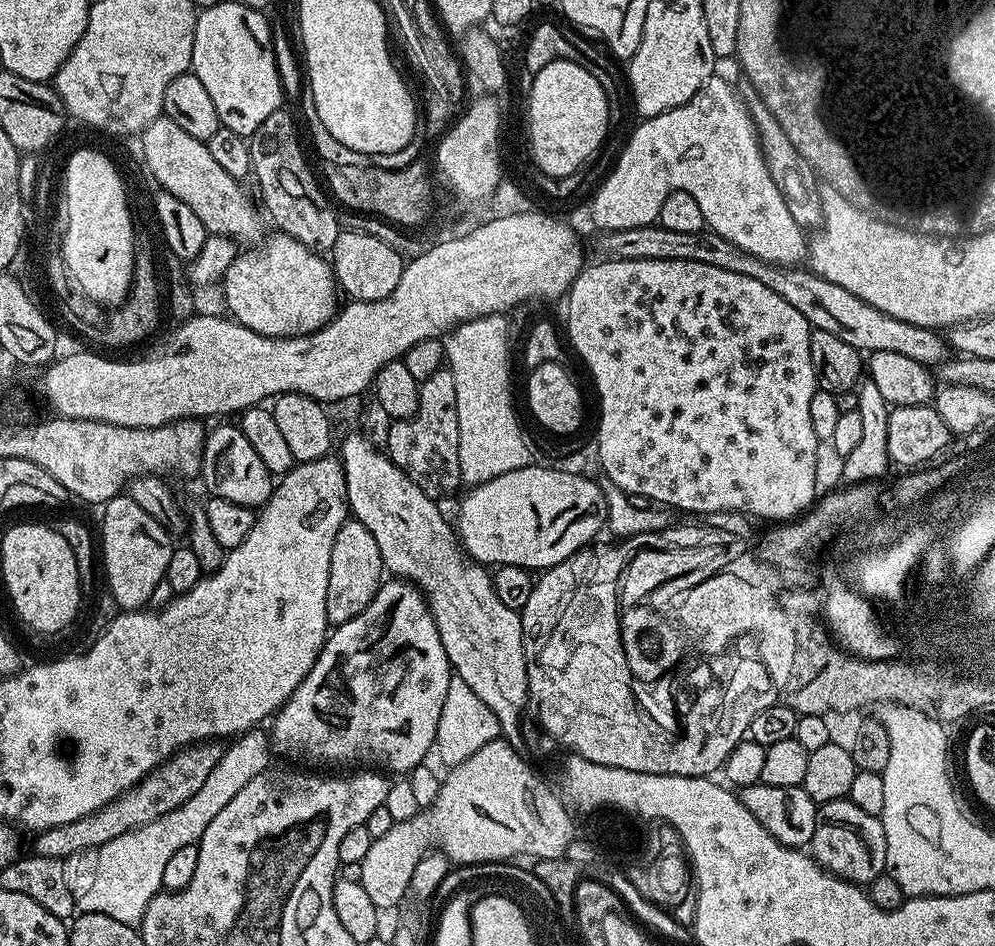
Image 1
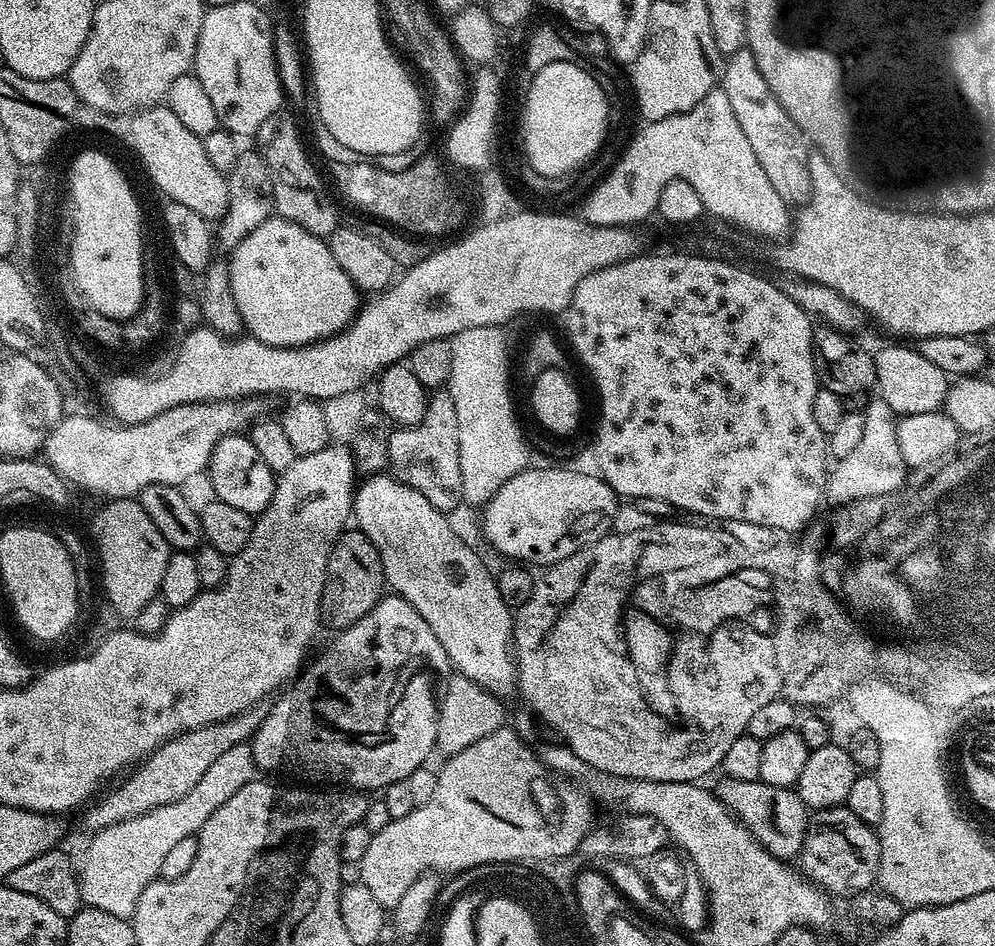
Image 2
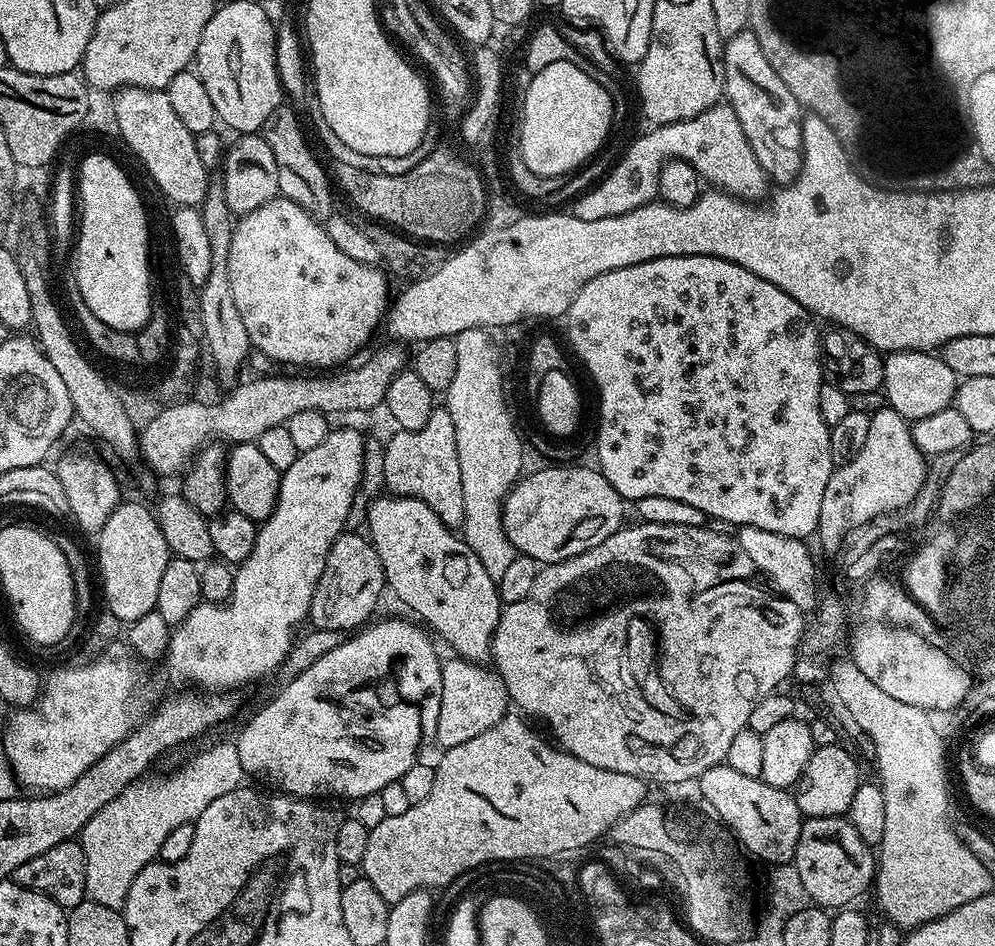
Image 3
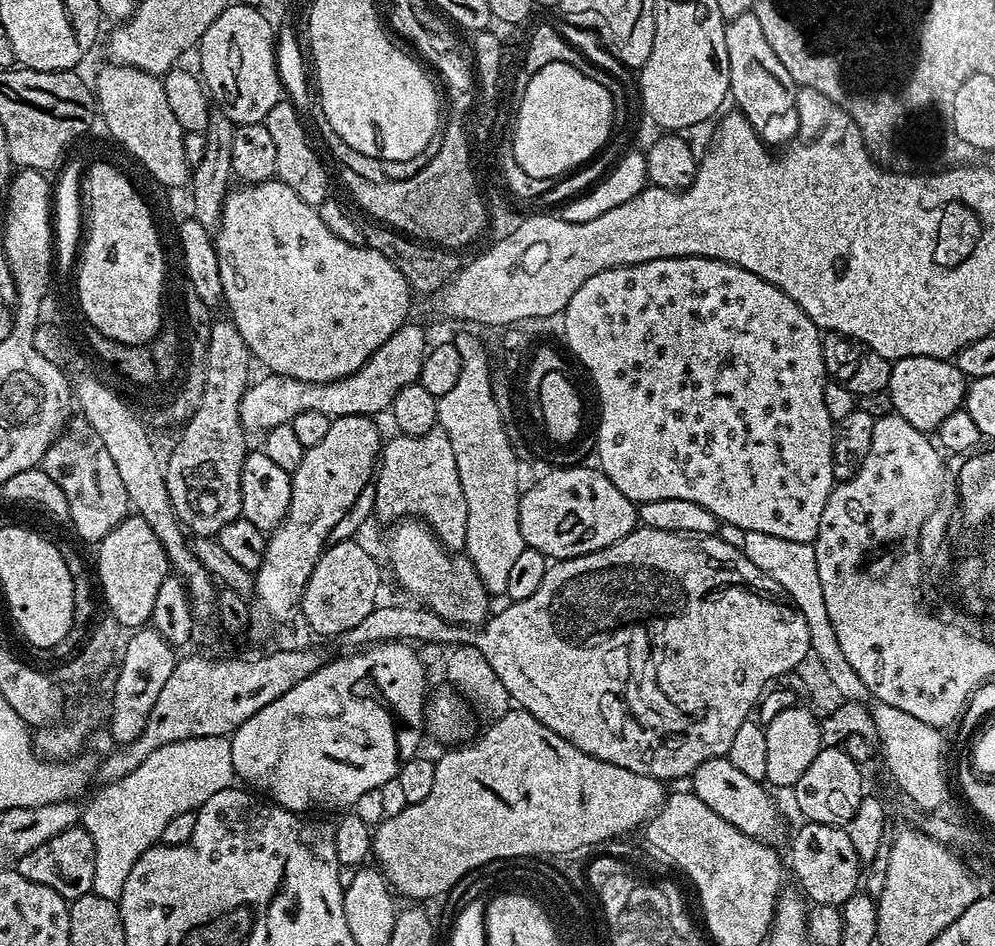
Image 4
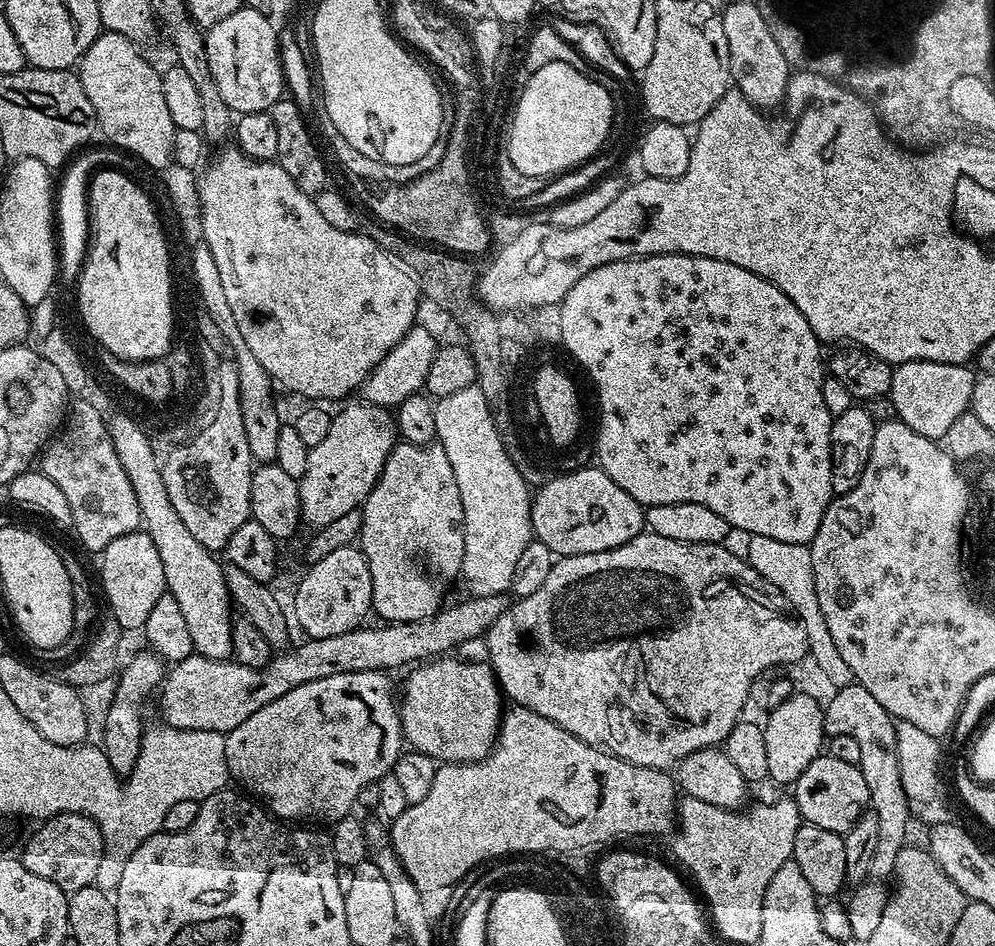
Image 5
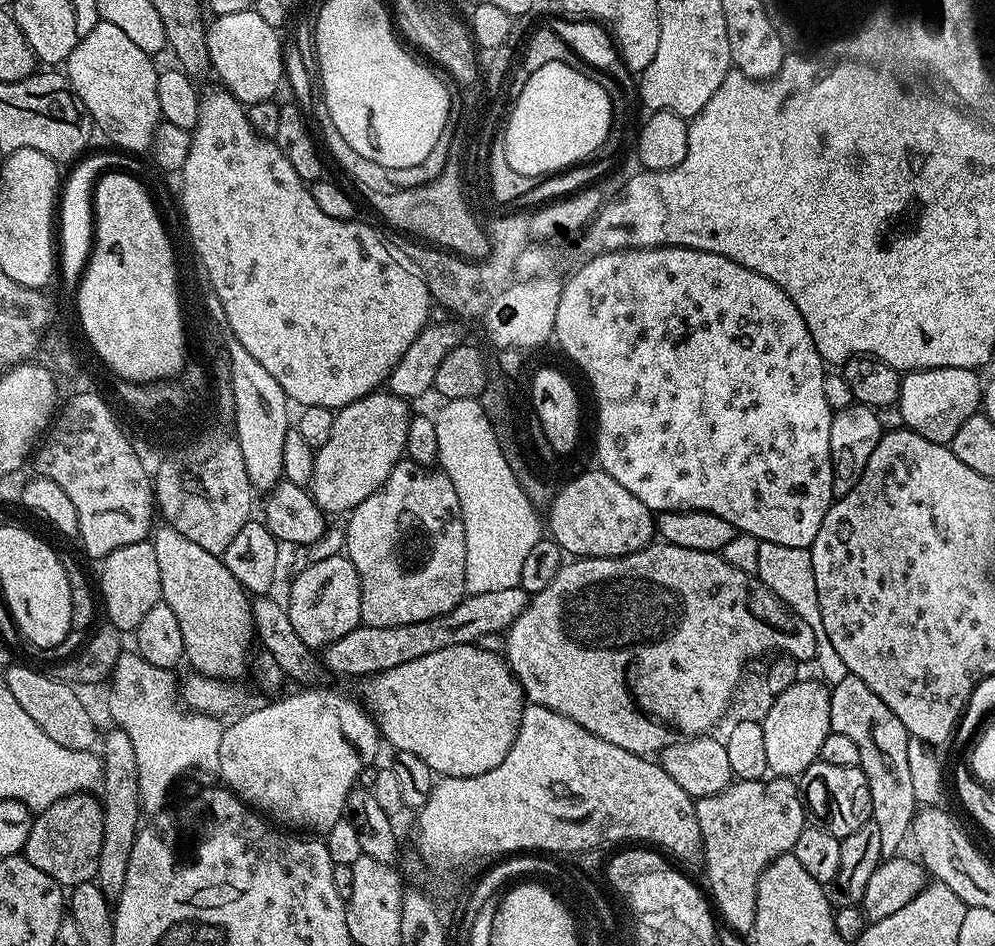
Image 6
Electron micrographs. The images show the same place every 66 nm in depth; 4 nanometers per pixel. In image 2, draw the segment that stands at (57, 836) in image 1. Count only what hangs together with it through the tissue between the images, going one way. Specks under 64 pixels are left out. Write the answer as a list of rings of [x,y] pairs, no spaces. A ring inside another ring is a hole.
[[[272,696],[258,698],[254,706],[246,706],[246,710],[222,722],[212,722],[210,726],[195,728],[178,734],[172,740],[167,740],[161,748],[151,752],[135,771],[128,774],[133,776],[125,775],[119,781],[121,784],[105,800],[98,804],[93,803],[87,809],[89,812],[84,816],[84,824],[89,828],[89,833],[95,834],[106,826],[114,826],[123,820],[138,818],[158,806],[166,806],[170,802],[181,800],[202,780],[202,774],[206,774],[206,770],[210,770],[210,766],[218,762],[218,757],[226,754],[226,750],[230,750],[230,746],[247,744],[251,741],[256,735],[258,726],[266,722],[266,714],[270,714],[273,703]]]

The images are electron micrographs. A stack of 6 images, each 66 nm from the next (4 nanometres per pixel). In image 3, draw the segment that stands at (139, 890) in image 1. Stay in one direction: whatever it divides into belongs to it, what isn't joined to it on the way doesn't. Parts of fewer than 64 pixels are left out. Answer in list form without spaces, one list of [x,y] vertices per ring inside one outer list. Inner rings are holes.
[[[232,742],[216,744],[198,753],[181,772],[165,780],[160,776],[151,776],[138,779],[122,790],[114,802],[102,806],[102,810],[98,810],[98,814],[94,814],[84,827],[82,843],[88,863],[87,899],[102,902],[102,906],[123,909],[126,894],[130,894],[130,884],[147,864],[159,857],[166,834],[178,826],[195,822],[202,810],[214,802],[214,798],[230,794],[230,790],[241,787],[246,780],[242,758],[238,758],[238,750]]]

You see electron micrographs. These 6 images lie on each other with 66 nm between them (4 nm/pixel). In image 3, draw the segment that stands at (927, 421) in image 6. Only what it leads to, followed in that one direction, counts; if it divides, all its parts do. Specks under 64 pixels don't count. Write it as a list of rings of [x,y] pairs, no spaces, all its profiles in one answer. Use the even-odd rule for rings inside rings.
[[[890,352],[884,356],[884,382],[882,391],[887,397],[887,407],[892,408],[903,420],[915,422],[922,418],[930,418],[930,414],[938,414],[938,410],[953,407],[956,399],[958,377],[950,366],[938,354],[932,352]]]

